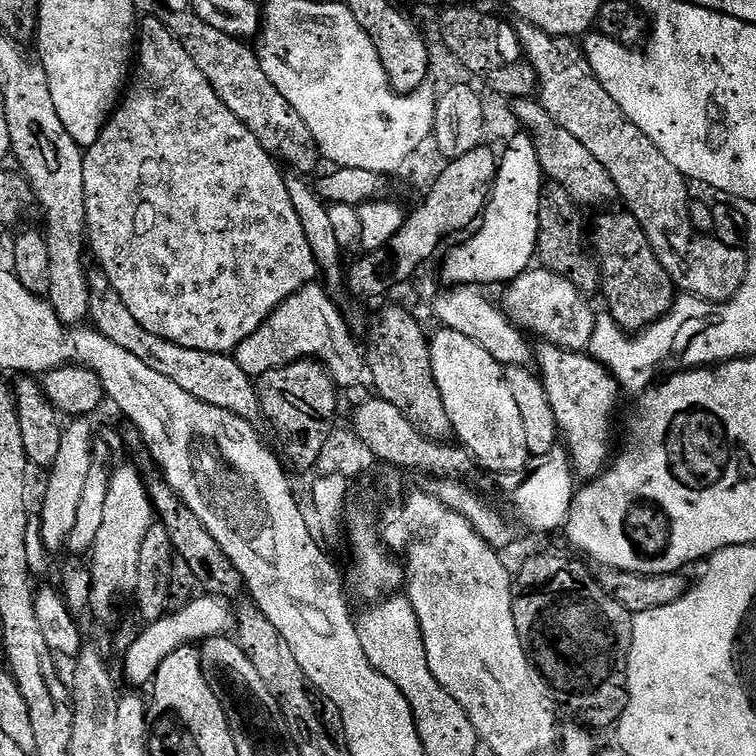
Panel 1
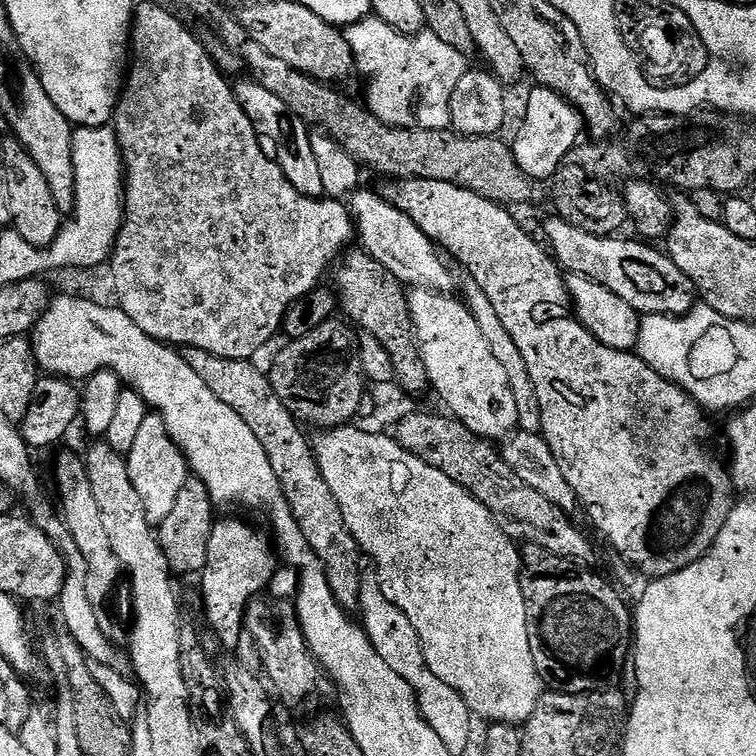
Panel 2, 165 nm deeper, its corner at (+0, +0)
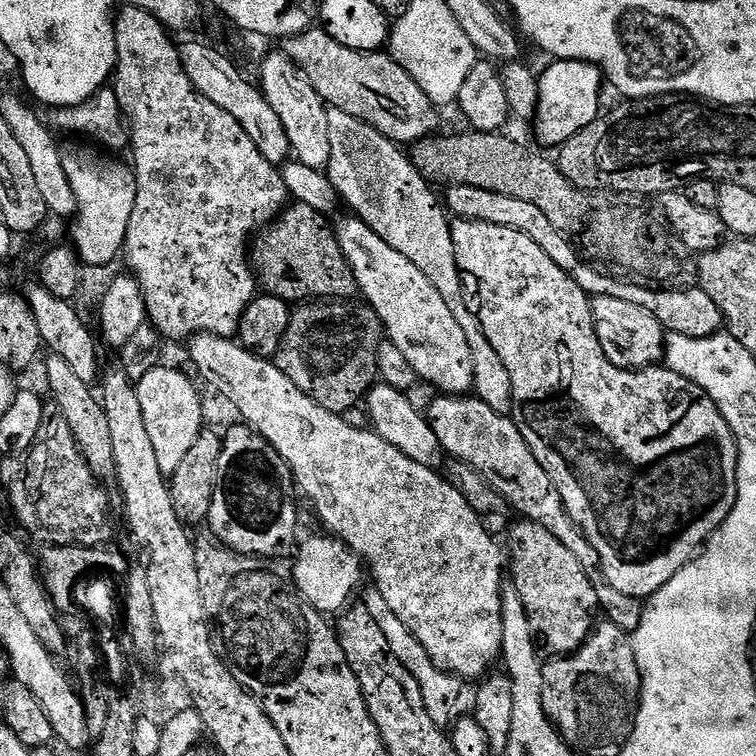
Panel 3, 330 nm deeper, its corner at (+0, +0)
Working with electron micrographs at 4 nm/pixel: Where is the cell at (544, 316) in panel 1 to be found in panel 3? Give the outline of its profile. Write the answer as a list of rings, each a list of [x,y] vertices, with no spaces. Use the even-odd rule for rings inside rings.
[[[592,296],[592,321],[596,323],[598,342],[602,342],[602,350],[610,362],[619,368],[643,370],[659,365],[664,359],[665,331],[646,310],[646,306],[638,306],[634,302],[622,302],[622,298],[613,296]]]

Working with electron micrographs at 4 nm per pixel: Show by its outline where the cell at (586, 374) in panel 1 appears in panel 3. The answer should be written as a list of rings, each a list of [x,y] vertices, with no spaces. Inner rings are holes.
[[[456,218],[451,221],[451,226],[452,237],[454,238],[454,258],[458,262],[460,271],[465,277],[471,278],[473,276],[476,279],[477,286],[480,287],[480,308],[478,307],[478,315],[482,330],[490,342],[490,346],[494,346],[494,354],[498,354],[498,358],[502,358],[502,366],[506,366],[506,371],[510,373],[510,384],[513,386],[512,411],[510,413],[512,421],[518,426],[522,438],[526,438],[526,442],[530,446],[534,458],[538,458],[538,466],[542,466],[542,470],[546,470],[546,474],[550,474],[550,478],[554,482],[558,494],[562,494],[562,502],[566,506],[570,518],[580,527],[584,532],[584,537],[590,542],[590,546],[594,546],[594,550],[600,555],[600,566],[604,570],[605,581],[610,586],[614,586],[614,590],[622,590],[622,594],[630,594],[638,601],[643,601],[645,598],[653,596],[658,590],[662,590],[662,586],[666,586],[666,582],[670,582],[670,578],[674,578],[674,574],[678,574],[678,570],[682,570],[682,566],[686,566],[696,559],[700,549],[707,544],[708,539],[714,534],[714,530],[718,530],[718,526],[722,526],[722,522],[726,522],[726,518],[736,501],[738,446],[736,445],[736,439],[730,430],[730,426],[726,426],[726,418],[722,418],[722,410],[718,410],[718,406],[714,406],[710,394],[706,394],[706,390],[702,390],[702,386],[698,386],[694,382],[682,378],[682,374],[671,372],[666,366],[653,366],[643,370],[629,370],[627,368],[619,368],[617,364],[610,362],[610,358],[606,358],[606,354],[602,350],[602,342],[598,342],[596,323],[592,321],[592,301],[589,293],[584,292],[582,286],[578,286],[578,282],[574,282],[574,278],[570,278],[570,274],[566,274],[566,270],[562,270],[562,266],[558,266],[558,262],[554,262],[554,258],[550,258],[550,254],[546,254],[546,250],[542,250],[542,246],[538,246],[538,242],[534,242],[534,238],[526,238],[526,234],[522,234],[510,226],[494,226],[490,222],[478,222],[477,220],[461,220]]]

